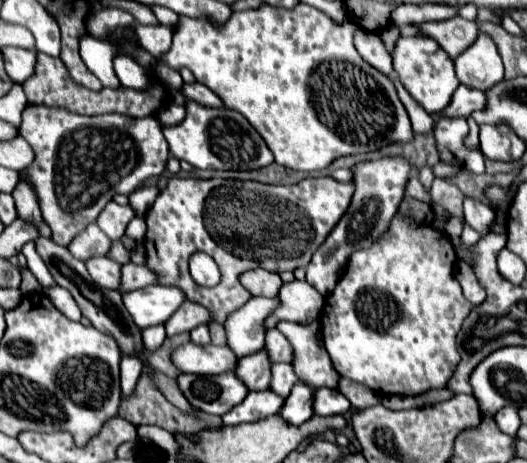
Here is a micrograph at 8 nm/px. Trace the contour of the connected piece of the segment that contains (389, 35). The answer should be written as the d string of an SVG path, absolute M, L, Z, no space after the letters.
M391 25L382 32L382 40L390 55L393 53L396 41L400 36L399 29L395 25Z

